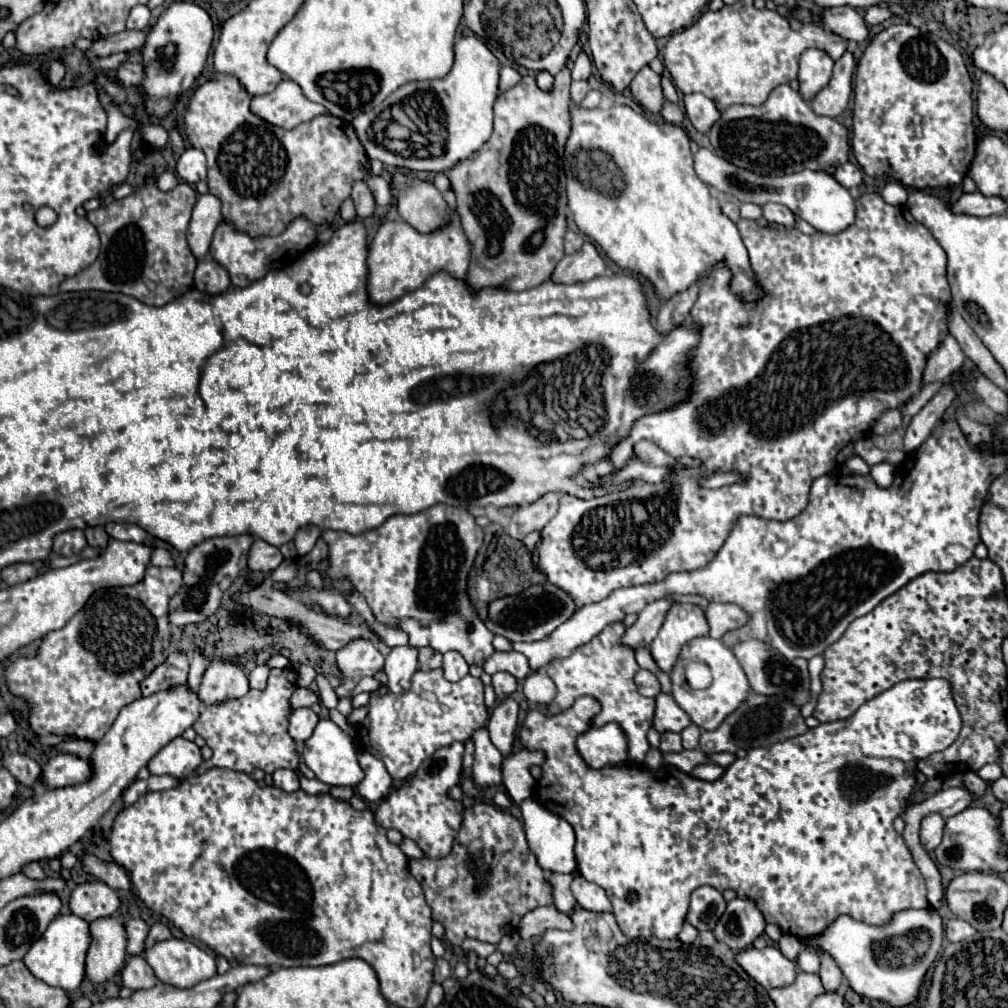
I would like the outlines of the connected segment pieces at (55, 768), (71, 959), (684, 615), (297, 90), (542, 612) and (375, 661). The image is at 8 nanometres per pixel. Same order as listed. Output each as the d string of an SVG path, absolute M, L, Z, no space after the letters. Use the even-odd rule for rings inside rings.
M59 753L43 767L41 781L49 789L69 787L87 783L93 777L93 767L89 759L81 759L71 753Z
M57 915L47 931L41 935L41 939L37 939L31 949L25 955L25 965L27 969L41 981L45 981L47 985L53 987L61 987L65 991L73 991L81 985L83 977L85 977L85 955L87 949L91 945L91 937L89 937L89 923L77 915Z
M675 603L669 609L659 635L649 645L651 657L663 673L671 673L681 647L693 637L703 635L709 635L709 625L703 609L689 603Z
M287 77L277 85L275 91L253 97L251 111L257 117L265 119L267 123L283 127L283 129L293 129L303 121L309 121L317 115L327 113L323 105L309 101L303 95L301 87Z
M545 581L543 585L531 585L521 593L513 593L513 597L499 597L497 601L489 601L485 625L491 633L501 635L513 643L531 643L545 639L549 633L553 633L575 613L575 609L577 605L573 597L569 597L569 593Z
M357 639L347 647L337 651L337 667L341 673L341 681L335 687L339 699L351 697L351 691L365 675L375 675L383 671L383 655L371 641Z

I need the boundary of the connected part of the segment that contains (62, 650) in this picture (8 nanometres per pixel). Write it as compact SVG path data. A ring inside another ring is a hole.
M149 567L145 579L133 587L99 589L87 605L63 627L45 635L37 657L15 659L5 669L9 691L27 699L31 707L31 727L37 735L75 735L77 739L99 741L113 725L119 711L141 697L141 681L169 655L169 621L167 603L181 587L181 571L177 567Z

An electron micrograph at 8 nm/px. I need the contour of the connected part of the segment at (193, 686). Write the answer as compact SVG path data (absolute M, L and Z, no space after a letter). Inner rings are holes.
M195 649L193 657L191 657L191 669L189 669L189 683L187 683L189 691L197 693L197 689L201 687L201 677L203 677L205 669L207 669L205 667L205 657L203 657L203 653L199 649Z

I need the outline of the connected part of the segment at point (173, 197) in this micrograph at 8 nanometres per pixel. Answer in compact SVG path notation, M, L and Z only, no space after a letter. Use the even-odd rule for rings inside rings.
M147 177L145 185L135 189L129 197L121 201L113 201L107 207L99 207L97 211L89 211L87 219L95 225L99 237L101 237L101 255L97 261L77 273L75 277L69 277L61 283L61 291L111 291L111 293L125 293L131 297L137 297L139 301L145 301L145 305L167 305L181 293L189 291L193 287L193 273L197 267L197 259L193 257L189 245L187 245L187 227L191 219L191 209L197 201L195 189L179 181L179 185L167 193L159 191L155 185L155 177Z

